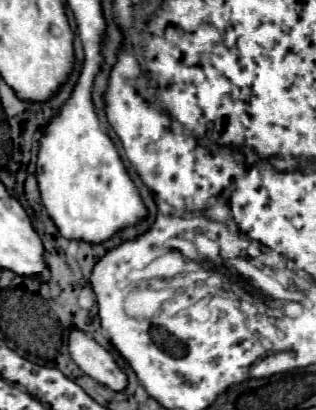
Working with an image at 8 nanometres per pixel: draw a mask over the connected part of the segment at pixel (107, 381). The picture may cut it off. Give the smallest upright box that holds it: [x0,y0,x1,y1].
[68,328,126,390]

